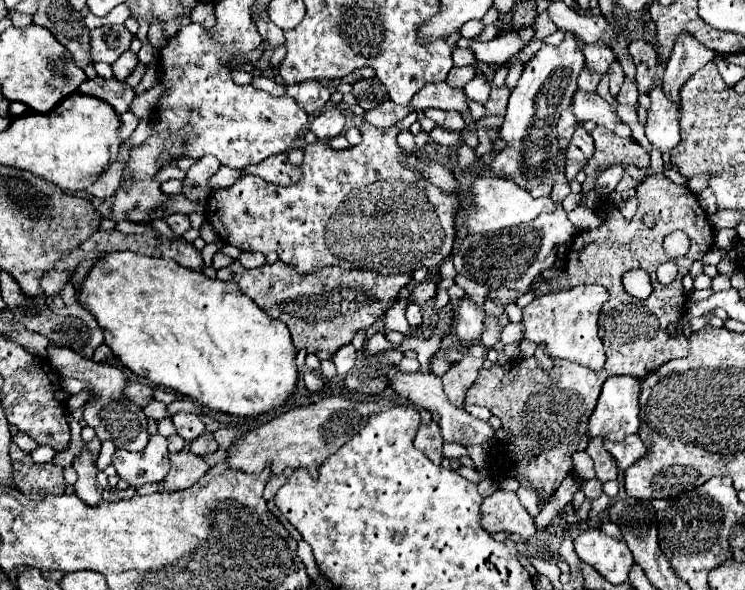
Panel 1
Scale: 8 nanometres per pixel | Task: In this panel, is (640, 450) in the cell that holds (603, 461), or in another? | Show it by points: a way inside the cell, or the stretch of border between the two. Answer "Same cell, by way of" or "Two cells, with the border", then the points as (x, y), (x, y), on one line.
Two cells, with the border (603, 438), (604, 447), (616, 458), (618, 469), (620, 470)

